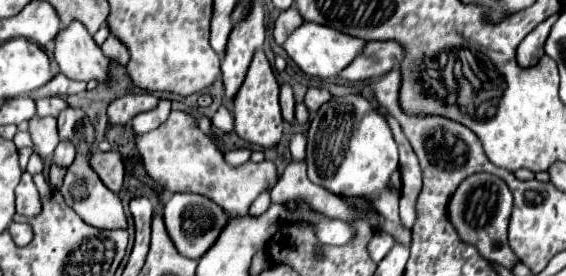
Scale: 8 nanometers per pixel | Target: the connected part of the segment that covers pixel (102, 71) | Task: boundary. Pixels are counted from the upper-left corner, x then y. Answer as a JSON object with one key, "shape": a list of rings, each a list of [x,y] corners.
{"shape":[[[73,20],[69,26],[61,28],[55,36],[53,56],[59,64],[59,70],[73,80],[97,80],[105,82],[109,60],[103,56],[101,48],[95,44],[87,28]]]}

